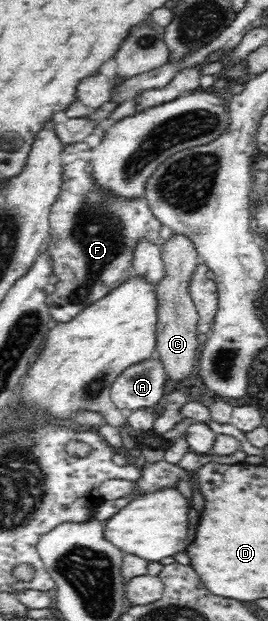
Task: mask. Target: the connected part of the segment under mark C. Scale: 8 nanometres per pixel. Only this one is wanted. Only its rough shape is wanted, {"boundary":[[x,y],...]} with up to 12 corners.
{"boundary":[[176,233],[161,248],[155,352],[167,377],[196,371],[202,344],[189,277],[202,262]]}

